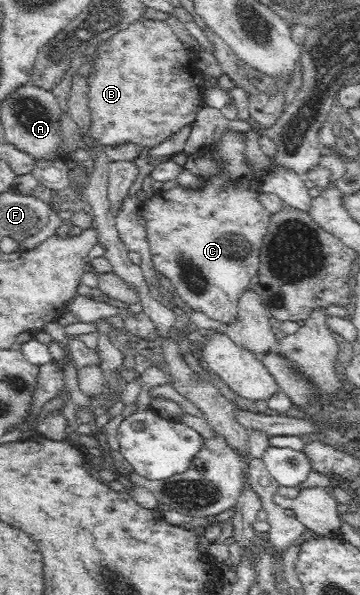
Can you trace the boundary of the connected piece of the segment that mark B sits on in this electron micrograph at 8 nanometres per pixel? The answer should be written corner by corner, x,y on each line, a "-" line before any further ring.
144,18
137,20
124,30
110,36
97,47
88,80
87,103
91,109
93,123
91,135
101,146
112,148
124,144
136,144
143,150
155,148
168,141
182,128
197,121
204,103
206,74
199,71
198,56
173,32
165,20

